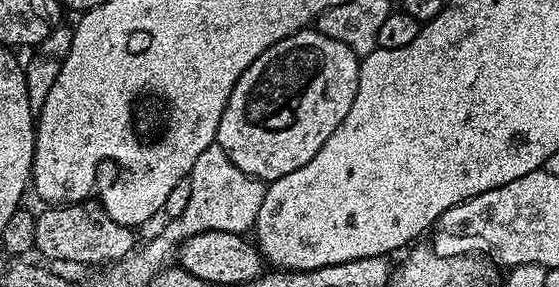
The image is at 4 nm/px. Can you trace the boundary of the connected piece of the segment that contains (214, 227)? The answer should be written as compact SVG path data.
M217 144L205 148L201 156L197 156L197 164L193 164L189 184L189 204L181 216L170 219L163 230L163 238L177 248L189 236L197 236L201 232L233 232L246 235L254 227L257 212L261 212L261 200L265 189L259 179L241 172L229 156Z

